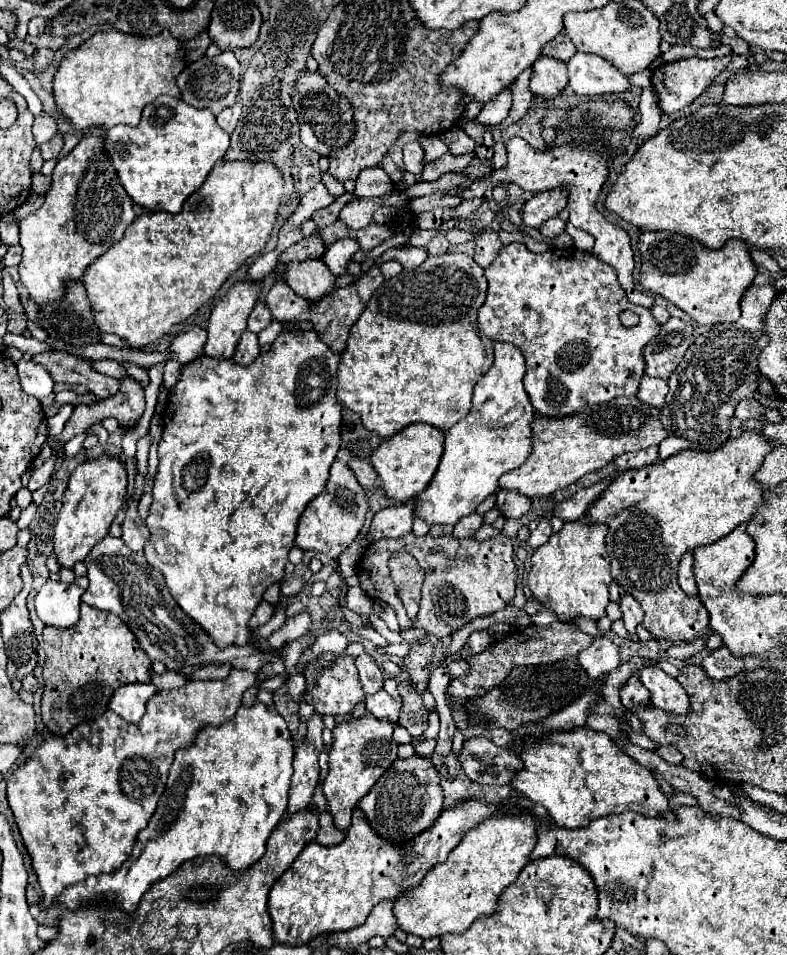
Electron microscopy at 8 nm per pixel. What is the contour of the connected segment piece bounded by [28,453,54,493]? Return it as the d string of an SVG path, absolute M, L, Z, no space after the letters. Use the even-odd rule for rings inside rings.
M52 453L52 457L42 465L42 467L38 467L38 469L34 469L32 471L32 477L30 477L30 483L28 483L28 489L34 493L38 487L42 487L44 483L48 483L48 479L50 479L50 475L52 475L52 469L54 469L54 453Z

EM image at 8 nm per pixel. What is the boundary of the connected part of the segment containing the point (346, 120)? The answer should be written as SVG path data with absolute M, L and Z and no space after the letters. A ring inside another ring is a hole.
M304 71L294 89L294 109L300 121L300 139L302 143L316 151L318 155L330 155L334 149L342 149L352 137L352 109L344 97L338 97L336 91L326 83L318 73Z

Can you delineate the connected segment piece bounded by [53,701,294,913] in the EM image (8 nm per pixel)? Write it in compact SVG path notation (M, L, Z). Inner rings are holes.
M256 701L248 709L240 707L234 719L236 721L228 721L220 727L208 725L200 729L196 743L176 753L158 809L154 811L148 827L140 831L136 847L132 855L122 863L122 867L116 869L114 873L94 875L88 877L84 883L78 883L76 887L68 887L62 895L54 897L53 903L57 899L57 902L64 903L70 911L104 903L110 909L134 913L140 897L152 887L152 883L168 877L184 861L204 855L218 855L220 861L226 863L230 871L248 871L248 867L252 867L252 863L256 863L260 855L264 855L266 841L272 829L280 823L288 803L292 757L294 757L292 735L286 727L286 721L282 719L282 715L274 705L262 705Z

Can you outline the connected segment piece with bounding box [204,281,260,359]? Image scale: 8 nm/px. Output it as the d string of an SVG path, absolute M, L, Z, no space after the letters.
M236 283L212 309L208 321L208 341L204 353L212 359L232 359L240 335L246 331L246 319L256 303L258 283Z

